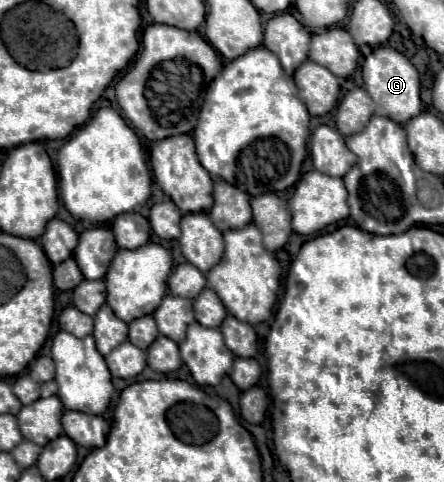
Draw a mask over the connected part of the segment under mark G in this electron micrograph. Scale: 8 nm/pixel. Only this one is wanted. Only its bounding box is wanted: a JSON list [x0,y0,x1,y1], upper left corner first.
[362,46,422,124]

